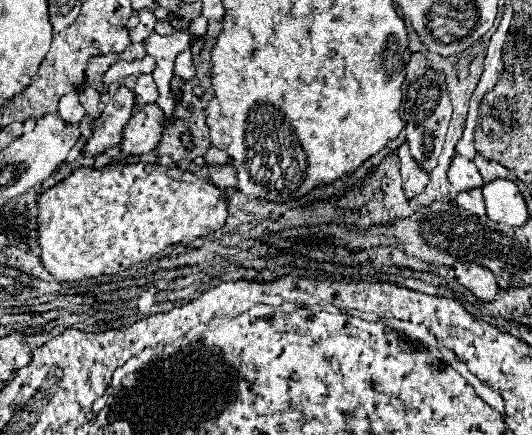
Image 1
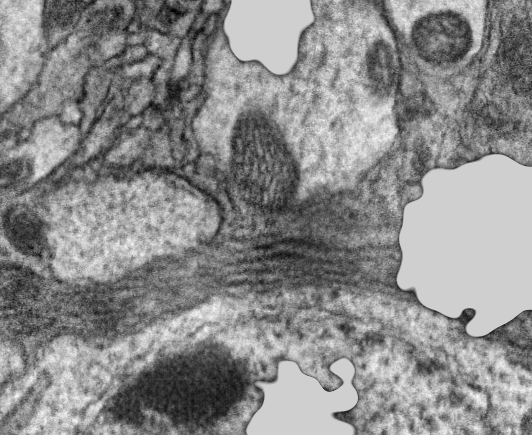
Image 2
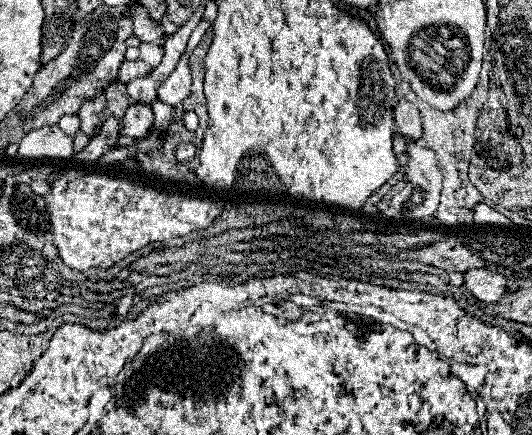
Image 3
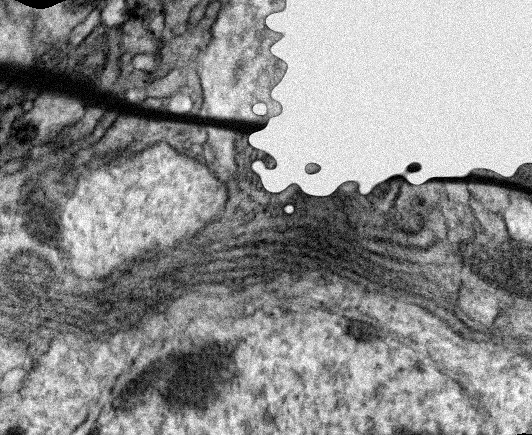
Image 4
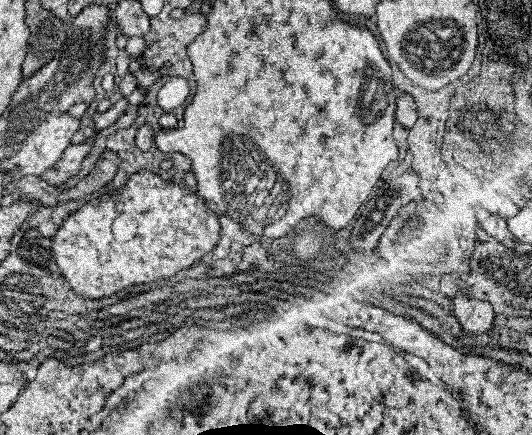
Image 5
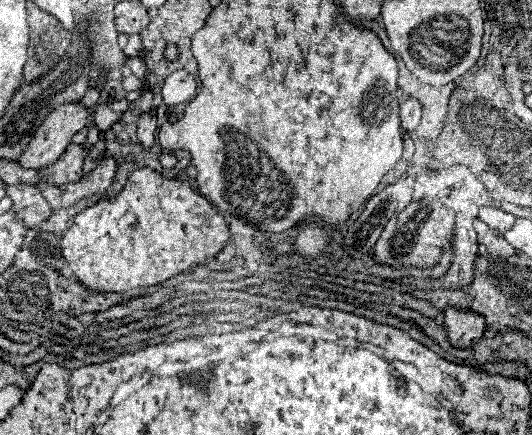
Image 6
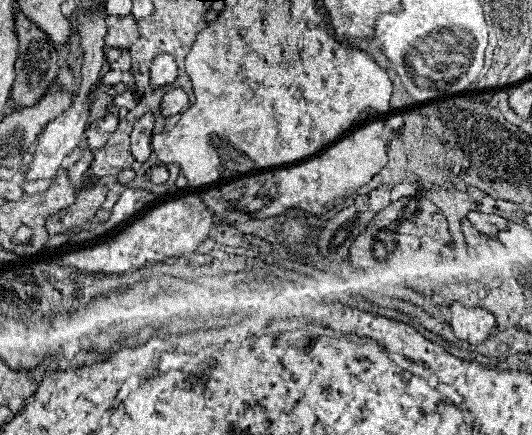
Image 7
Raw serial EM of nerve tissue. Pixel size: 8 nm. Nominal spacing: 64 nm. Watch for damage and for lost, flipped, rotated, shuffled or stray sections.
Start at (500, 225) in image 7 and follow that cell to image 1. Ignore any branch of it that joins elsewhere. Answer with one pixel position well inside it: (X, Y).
(463, 174)

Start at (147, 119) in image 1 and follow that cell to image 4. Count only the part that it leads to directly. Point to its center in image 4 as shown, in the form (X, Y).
(121, 136)

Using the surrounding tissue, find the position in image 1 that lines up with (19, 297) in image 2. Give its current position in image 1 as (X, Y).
(22, 298)

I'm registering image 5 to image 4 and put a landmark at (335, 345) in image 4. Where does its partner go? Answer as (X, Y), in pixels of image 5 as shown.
(341, 353)

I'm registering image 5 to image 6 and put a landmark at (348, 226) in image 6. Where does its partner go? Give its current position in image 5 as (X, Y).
(343, 230)

